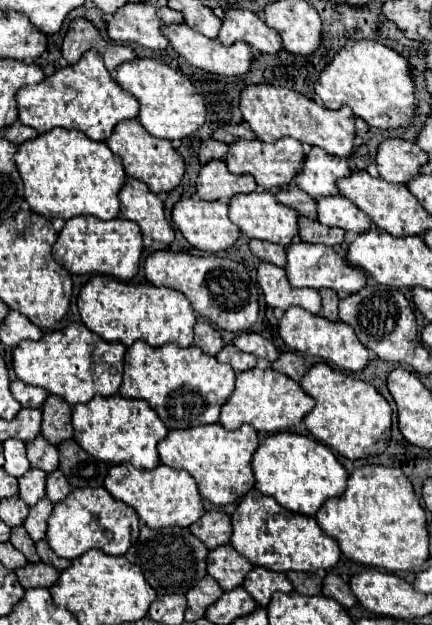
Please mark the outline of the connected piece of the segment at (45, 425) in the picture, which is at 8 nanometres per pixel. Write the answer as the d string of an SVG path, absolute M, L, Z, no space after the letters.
M49 395L41 407L43 411L43 423L41 423L41 435L53 443L59 445L61 441L67 441L73 437L71 429L71 405L65 403L65 399L59 399L59 395Z

